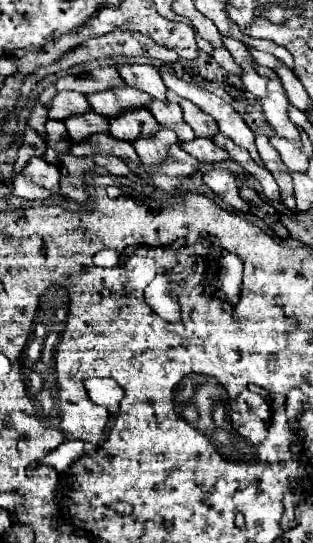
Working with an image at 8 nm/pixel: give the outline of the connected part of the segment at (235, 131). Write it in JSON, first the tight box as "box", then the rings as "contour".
{"box":[162,71,264,167],"contour":[[[162,71],[162,79],[166,81],[166,87],[174,93],[178,93],[180,97],[190,99],[194,105],[198,105],[204,113],[208,113],[210,117],[214,117],[214,121],[220,127],[220,133],[228,139],[232,139],[236,145],[240,145],[242,149],[246,149],[250,153],[250,157],[264,167],[258,151],[256,151],[256,143],[254,143],[254,133],[250,131],[250,127],[244,123],[244,119],[220,97],[216,97],[214,93],[208,93],[204,89],[196,89],[196,85],[188,85],[186,81],[176,81],[176,77],[172,77],[172,73]]]}

